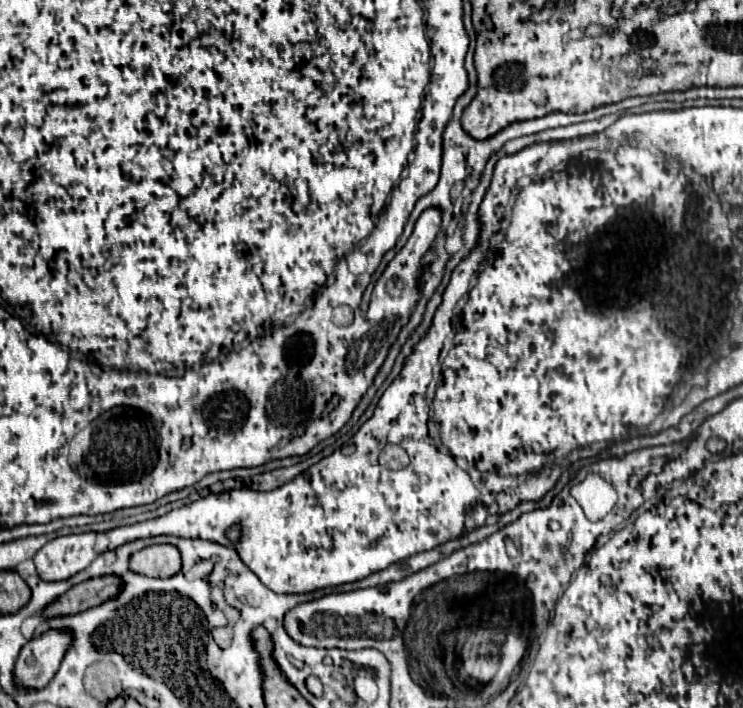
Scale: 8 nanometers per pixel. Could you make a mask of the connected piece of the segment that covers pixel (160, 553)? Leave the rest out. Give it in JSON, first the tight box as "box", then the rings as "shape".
{"box":[130,544,182,578],"shape":[[[172,544],[148,546],[130,558],[130,570],[144,574],[144,576],[170,578],[178,574],[180,568],[182,568],[180,552]]]}

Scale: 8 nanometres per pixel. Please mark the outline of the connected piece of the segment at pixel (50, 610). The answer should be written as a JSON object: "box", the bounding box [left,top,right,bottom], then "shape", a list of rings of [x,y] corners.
{"box":[44,576,120,616],"shape":[[[98,576],[90,578],[74,588],[70,588],[62,598],[58,598],[54,604],[50,604],[44,610],[44,616],[66,616],[66,614],[78,614],[88,608],[100,606],[112,598],[116,598],[120,592],[120,576]]]}

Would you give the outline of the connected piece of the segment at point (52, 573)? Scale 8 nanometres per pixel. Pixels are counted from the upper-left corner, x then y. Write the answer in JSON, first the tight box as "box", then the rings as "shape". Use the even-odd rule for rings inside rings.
{"box":[36,532,98,582],"shape":[[[86,532],[50,540],[36,552],[38,576],[46,582],[58,582],[82,572],[98,556],[96,538],[96,532]]]}

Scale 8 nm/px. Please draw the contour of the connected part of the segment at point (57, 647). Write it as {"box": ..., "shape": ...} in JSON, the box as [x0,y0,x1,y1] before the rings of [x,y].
{"box":[14,628,74,688],"shape":[[[52,628],[38,638],[32,638],[18,656],[14,670],[16,682],[20,686],[44,688],[60,668],[60,662],[72,644],[72,638],[74,636],[70,630]]]}

